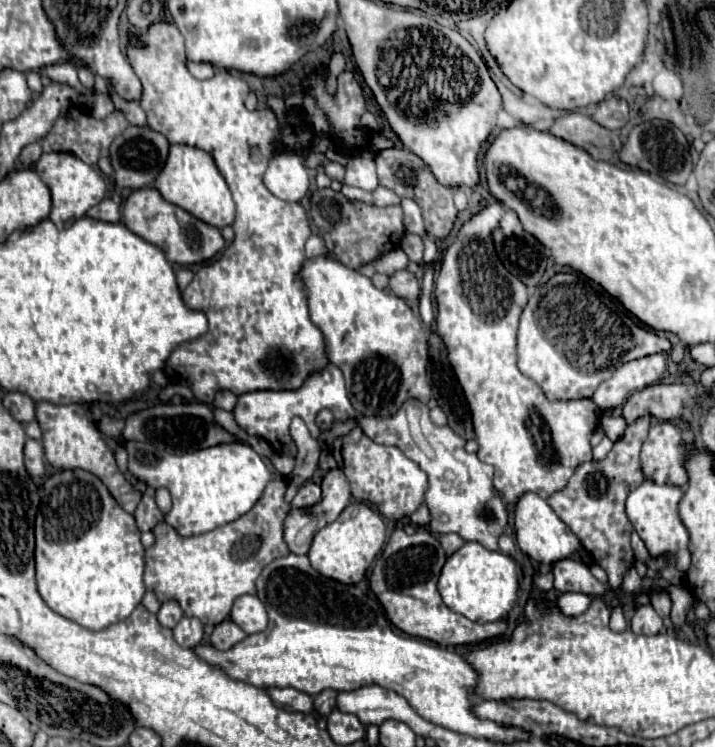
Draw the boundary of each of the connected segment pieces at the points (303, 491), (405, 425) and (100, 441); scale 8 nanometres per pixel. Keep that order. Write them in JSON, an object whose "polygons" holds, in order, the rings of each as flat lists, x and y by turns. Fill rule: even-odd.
{"polygons":[[[307,482,307,484,303,484,303,486,299,488,299,492,297,492,297,496,293,498,291,506,295,506,295,508,313,506,315,502,319,502,319,498,321,498,321,488,319,488,315,482]],[[417,402,421,410,419,416,419,432,417,438,411,432,405,406,399,414,391,418,359,418,359,428,377,444,397,446,417,462,429,476,429,490,425,494,425,504,431,512,429,530,433,534,449,534,455,532,463,540,473,540,483,544,489,550,497,550,497,538,507,524,507,508,503,508,503,500,493,488,493,466,481,462,477,454,465,452,465,440,459,438,449,426,435,426,429,418,429,408]],[[39,402,37,404,37,422,43,430,45,458,53,468,89,470,91,474,95,474,109,488,111,496,117,500,117,504,123,510,127,510,127,512,135,510,135,506,141,500,141,494,133,492,131,482,127,482,123,478,123,474,119,472,119,468,115,464,115,458,113,458,113,452,111,452,109,444,105,442,105,438,99,432,97,424,93,420,89,420,89,416,87,416,87,412,81,404,57,406,57,404,49,404,49,402]]]}

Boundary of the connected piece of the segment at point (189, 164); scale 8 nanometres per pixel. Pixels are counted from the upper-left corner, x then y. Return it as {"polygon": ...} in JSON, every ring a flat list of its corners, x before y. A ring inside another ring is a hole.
{"polygon":[[183,144,171,146,167,162,155,180,155,188,161,192,161,196,167,202,183,208,185,212,189,212,191,216,195,216,197,220,201,220,209,226,225,228,235,218,235,204,233,204,231,192,229,192,223,176,219,174,213,158,199,148,191,148,191,146,183,146]]}

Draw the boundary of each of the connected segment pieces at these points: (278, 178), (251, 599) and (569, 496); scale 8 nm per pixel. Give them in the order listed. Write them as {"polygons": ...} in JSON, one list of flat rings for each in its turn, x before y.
{"polygons":[[[285,150,271,158,263,182,273,196,285,202,299,202,309,192,309,174,303,160]],[[253,594,239,596,231,610,231,620,247,634,257,634,267,628,267,612,261,600]],[[649,414,637,418,633,424,629,424,623,438,615,442,615,446,611,448,605,460,599,460,599,462,593,460,593,462,581,464,571,476,567,488,547,498,547,504,581,540,585,550,593,556,595,564,599,564,607,572,609,586,615,590,621,586,623,572,631,568,635,562,633,548,629,542,631,522,627,520,627,514,625,514,625,498,645,478,639,462,639,452,641,452,643,440,647,438,649,426,651,426]]]}

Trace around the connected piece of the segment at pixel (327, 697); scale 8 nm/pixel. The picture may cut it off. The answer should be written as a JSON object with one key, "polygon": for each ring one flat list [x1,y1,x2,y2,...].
{"polygon":[[323,690,313,696,313,706,319,716,329,716,335,710,335,694,333,690]]}

